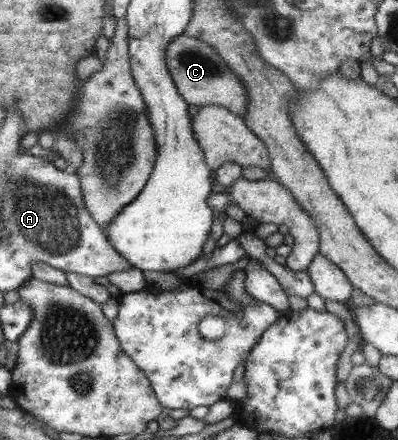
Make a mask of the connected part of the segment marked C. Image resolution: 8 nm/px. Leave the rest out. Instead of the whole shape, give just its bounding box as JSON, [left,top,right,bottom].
[164,34,247,115]

